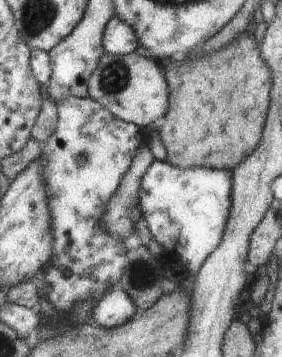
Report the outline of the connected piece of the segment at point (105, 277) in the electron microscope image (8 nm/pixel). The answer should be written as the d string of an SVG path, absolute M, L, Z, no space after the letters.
M90 97L64 98L56 107L56 131L43 149L48 161L46 179L54 253L37 284L42 289L40 294L54 309L68 313L84 299L91 296L100 299L124 273L125 238L108 236L102 219L145 139L144 131L138 125L118 119L109 108Z

